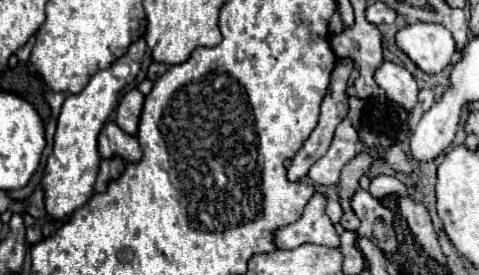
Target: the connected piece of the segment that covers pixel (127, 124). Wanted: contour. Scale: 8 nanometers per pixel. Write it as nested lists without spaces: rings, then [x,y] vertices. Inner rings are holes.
[[[130,90],[118,106],[116,112],[116,124],[126,132],[136,136],[138,132],[138,122],[140,122],[140,114],[142,114],[142,104],[144,104],[144,96],[140,94],[140,90]]]

